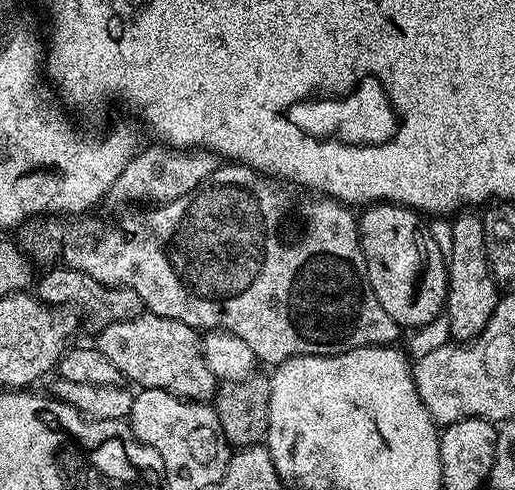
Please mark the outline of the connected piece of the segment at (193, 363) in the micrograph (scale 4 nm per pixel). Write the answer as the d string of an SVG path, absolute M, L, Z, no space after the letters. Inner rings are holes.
M144 312L139 318L123 322L123 350L139 352L137 364L147 364L146 389L164 390L193 402L207 402L214 399L217 394L217 389L215 390L217 379L204 358L202 345L196 340L194 342L195 334L197 334L196 327L186 326L177 320L167 318L167 324L173 326L173 332L167 332L165 319L165 316L159 316L159 330L155 324L155 332L147 332L147 340L145 340L147 350L143 350L143 340L141 340L143 334L137 334L137 326L145 328L145 322L149 320L149 312ZM127 323L129 330L127 330Z

